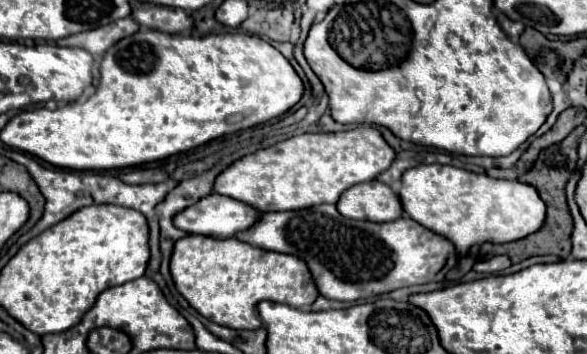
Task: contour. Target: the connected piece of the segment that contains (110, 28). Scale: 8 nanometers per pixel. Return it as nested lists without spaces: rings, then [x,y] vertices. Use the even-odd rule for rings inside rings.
[[[125,17],[125,19],[113,21],[113,23],[105,25],[105,27],[97,27],[97,29],[91,29],[91,31],[83,31],[83,33],[59,39],[57,45],[81,47],[81,49],[85,49],[85,51],[89,51],[93,55],[103,55],[113,43],[117,43],[119,39],[129,37],[129,35],[133,35],[137,31],[139,31],[139,25],[131,17]]]

